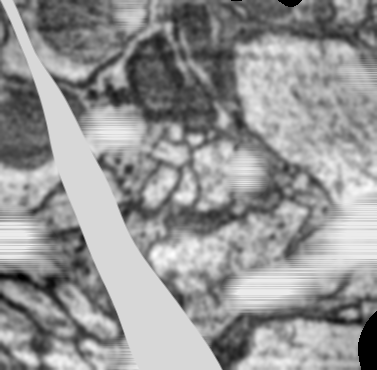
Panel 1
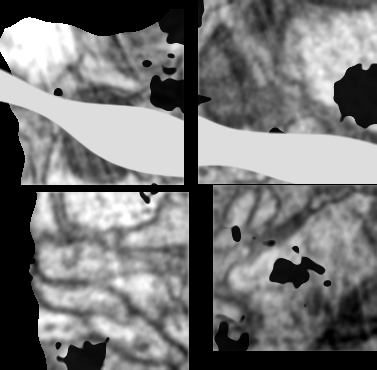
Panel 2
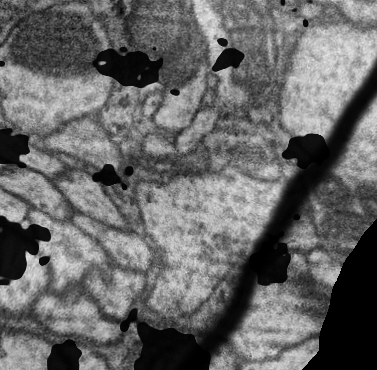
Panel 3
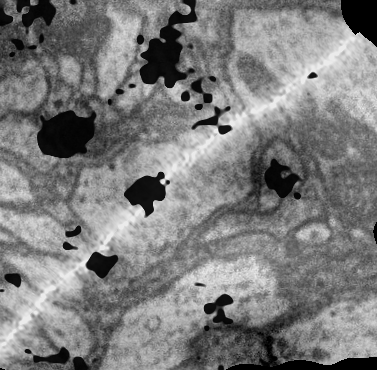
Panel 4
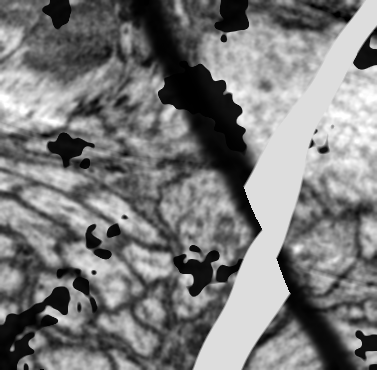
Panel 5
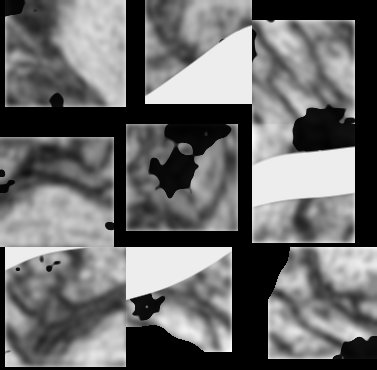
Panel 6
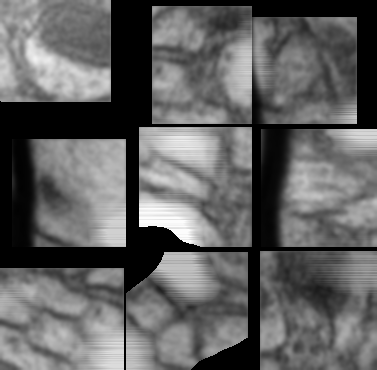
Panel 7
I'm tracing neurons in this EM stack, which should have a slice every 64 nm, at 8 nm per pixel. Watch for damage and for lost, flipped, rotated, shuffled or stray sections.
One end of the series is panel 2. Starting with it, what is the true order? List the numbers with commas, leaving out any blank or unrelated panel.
2, 1, 5, 6, 3, 7, 4

